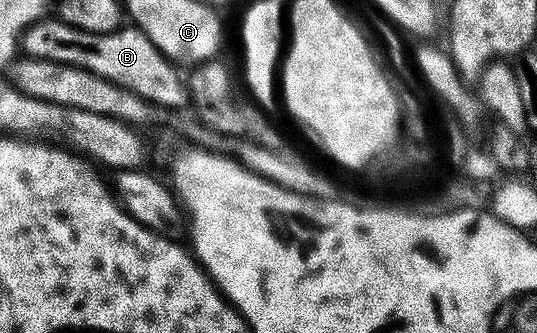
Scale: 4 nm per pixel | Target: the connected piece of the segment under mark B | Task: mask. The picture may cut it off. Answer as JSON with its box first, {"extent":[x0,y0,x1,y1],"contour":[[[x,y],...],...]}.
{"extent":[22,17,190,109],"contour":[[[45,17],[24,32],[22,51],[25,56],[34,59],[49,59],[55,63],[86,69],[165,109],[180,107],[190,99],[185,80],[182,75],[180,79],[179,73],[175,71],[177,68],[173,60],[162,54],[152,44],[150,37],[132,25],[124,25],[115,31],[98,35],[95,31],[72,27],[59,18]]]}

